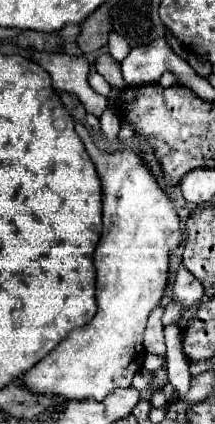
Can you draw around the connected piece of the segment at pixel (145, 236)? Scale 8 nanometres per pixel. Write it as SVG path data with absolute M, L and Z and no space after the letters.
M76 121L76 133L84 141L86 151L100 173L104 191L104 231L94 253L98 311L94 319L86 327L82 327L82 331L74 331L70 339L64 339L46 359L42 359L42 363L32 367L18 381L22 383L24 389L28 389L34 395L58 395L72 401L86 401L86 399L102 401L110 391L118 387L130 387L132 377L140 369L140 361L144 361L146 351L142 345L142 333L150 311L164 297L164 289L168 283L168 255L182 241L182 227L172 201L158 187L158 183L154 181L154 177L150 175L148 167L142 163L138 153L134 153L132 149L102 153L94 145L94 139L90 137L88 129L78 121Z

